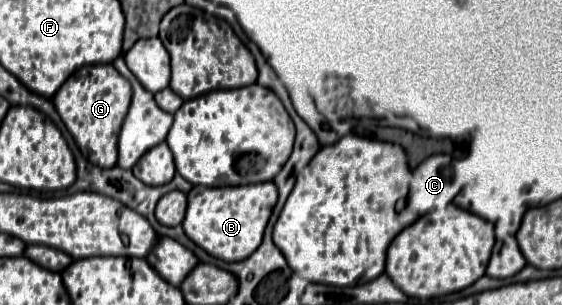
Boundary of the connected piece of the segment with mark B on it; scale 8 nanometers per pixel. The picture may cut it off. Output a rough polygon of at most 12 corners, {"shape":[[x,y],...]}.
{"shape":[[273,181],[189,191],[187,237],[247,259],[277,203]]}

